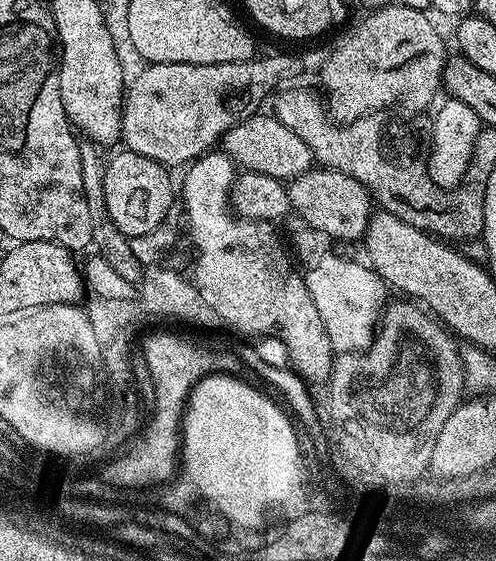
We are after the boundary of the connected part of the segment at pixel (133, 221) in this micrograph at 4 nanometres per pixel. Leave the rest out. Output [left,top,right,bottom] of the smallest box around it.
[105,151,174,239]

